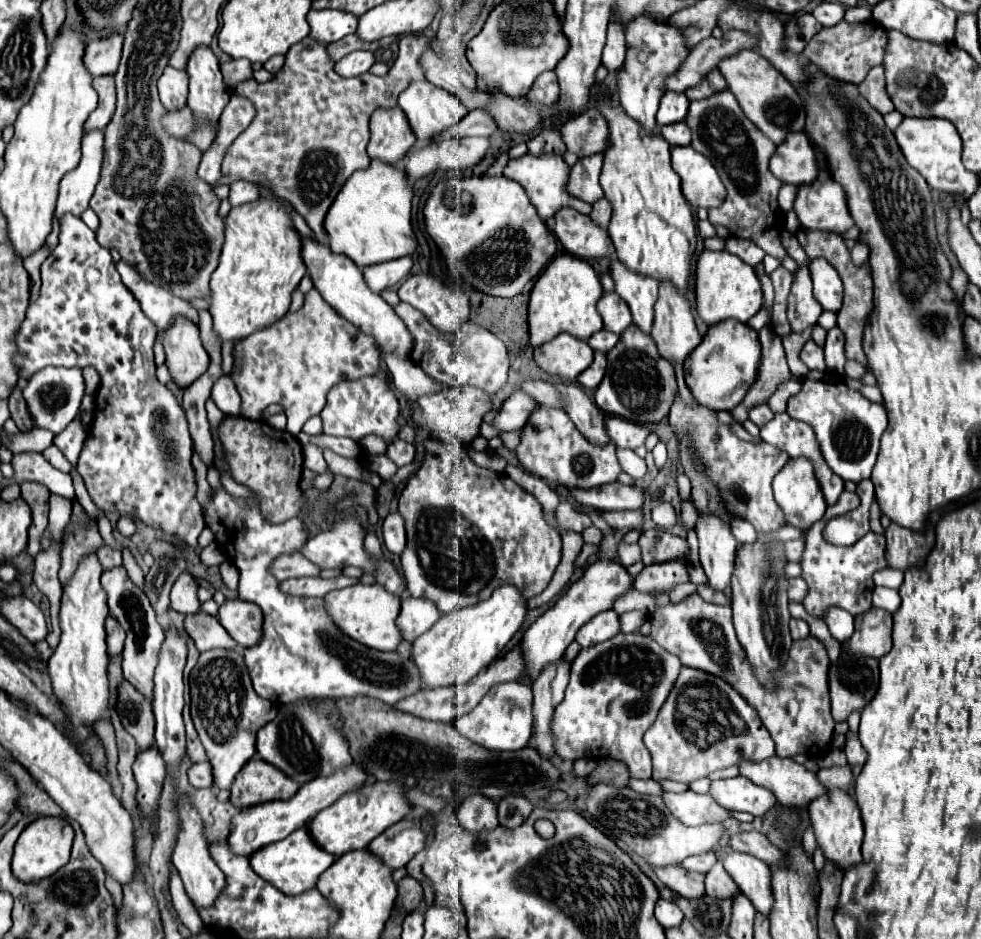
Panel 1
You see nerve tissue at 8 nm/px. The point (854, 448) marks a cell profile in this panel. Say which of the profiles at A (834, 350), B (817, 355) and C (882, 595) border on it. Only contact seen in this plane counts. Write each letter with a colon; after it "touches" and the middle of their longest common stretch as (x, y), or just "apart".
A: touches (835, 373)
B: touches (818, 370)
C: apart

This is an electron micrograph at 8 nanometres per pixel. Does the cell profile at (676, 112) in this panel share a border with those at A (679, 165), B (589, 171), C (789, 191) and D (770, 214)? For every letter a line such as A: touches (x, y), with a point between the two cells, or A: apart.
A: apart
B: apart
C: apart
D: touches (688, 111)

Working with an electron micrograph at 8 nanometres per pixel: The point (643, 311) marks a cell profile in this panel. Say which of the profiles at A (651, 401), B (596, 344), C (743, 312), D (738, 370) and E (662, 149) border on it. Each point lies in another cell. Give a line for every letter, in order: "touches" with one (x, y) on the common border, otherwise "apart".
A: touches (640, 329)
B: apart
C: apart
D: apart
E: touches (634, 271)

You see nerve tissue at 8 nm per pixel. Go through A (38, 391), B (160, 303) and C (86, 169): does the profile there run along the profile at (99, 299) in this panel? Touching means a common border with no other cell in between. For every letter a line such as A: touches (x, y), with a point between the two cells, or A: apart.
A: touches (56, 366)
B: touches (136, 299)
C: touches (70, 214)

